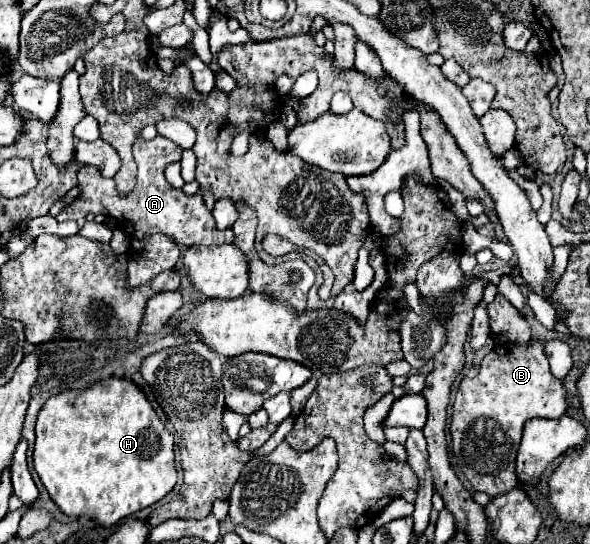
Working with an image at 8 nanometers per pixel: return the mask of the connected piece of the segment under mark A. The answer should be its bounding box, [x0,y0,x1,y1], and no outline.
[57,136,225,248]

